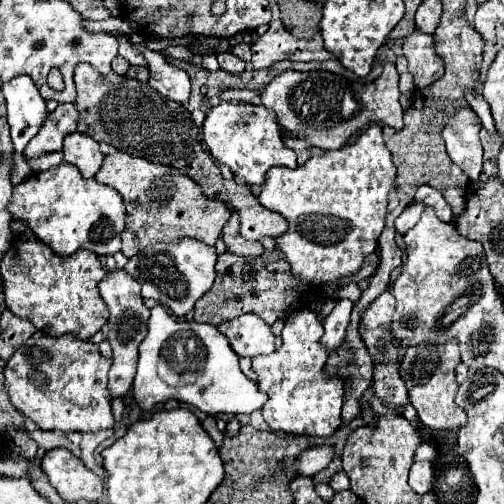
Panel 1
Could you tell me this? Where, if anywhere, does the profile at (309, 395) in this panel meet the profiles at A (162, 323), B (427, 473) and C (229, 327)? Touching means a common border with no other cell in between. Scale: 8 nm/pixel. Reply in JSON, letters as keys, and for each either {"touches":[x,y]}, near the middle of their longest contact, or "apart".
{"A":{"touches":[262,392]},"B":"apart","C":{"touches":[264,354]}}

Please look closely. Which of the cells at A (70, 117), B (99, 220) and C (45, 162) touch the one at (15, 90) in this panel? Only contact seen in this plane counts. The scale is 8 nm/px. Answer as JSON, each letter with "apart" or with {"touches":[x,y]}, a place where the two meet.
{"A":{"touches":[34,136]},"B":{"touches":[24,179]},"C":{"touches":[29,165]}}

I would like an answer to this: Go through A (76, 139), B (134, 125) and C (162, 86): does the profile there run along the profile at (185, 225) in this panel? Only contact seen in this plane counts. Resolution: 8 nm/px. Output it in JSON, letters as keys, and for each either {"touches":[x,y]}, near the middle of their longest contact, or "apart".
{"A":{"touches":[100,167]},"B":{"touches":[180,172]},"C":"apart"}

